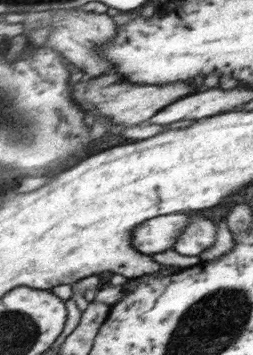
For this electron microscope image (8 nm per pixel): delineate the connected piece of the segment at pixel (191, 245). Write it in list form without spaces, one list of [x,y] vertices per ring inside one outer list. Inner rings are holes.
[[[204,216],[192,218],[192,226],[184,230],[182,238],[176,242],[176,250],[184,256],[200,256],[206,248],[210,248],[216,242],[216,226],[212,220],[206,220]]]

